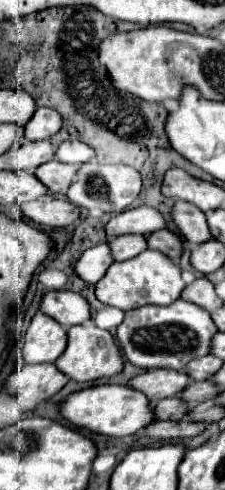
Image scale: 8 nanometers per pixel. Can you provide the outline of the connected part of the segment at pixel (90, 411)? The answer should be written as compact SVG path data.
M96 385L76 391L68 395L68 399L62 403L62 415L76 427L84 427L92 433L110 435L110 437L136 435L138 431L142 431L154 421L150 399L136 389L122 385Z

